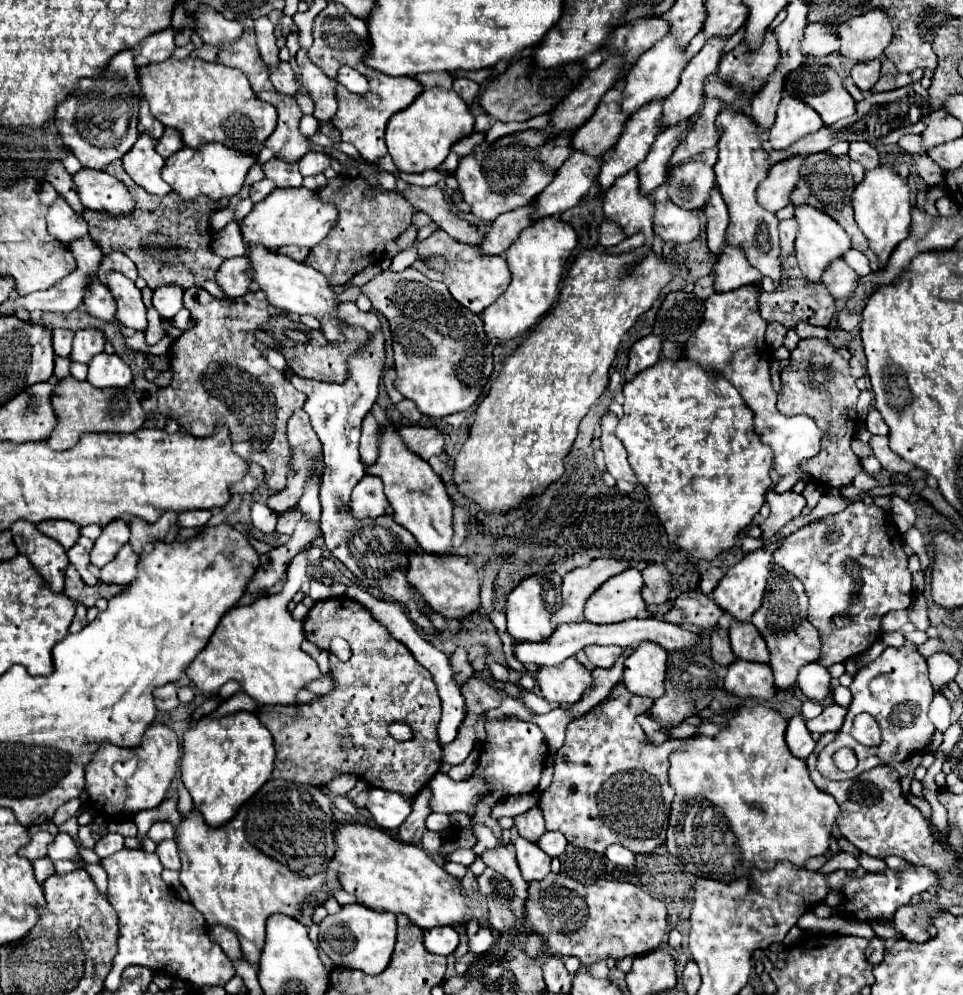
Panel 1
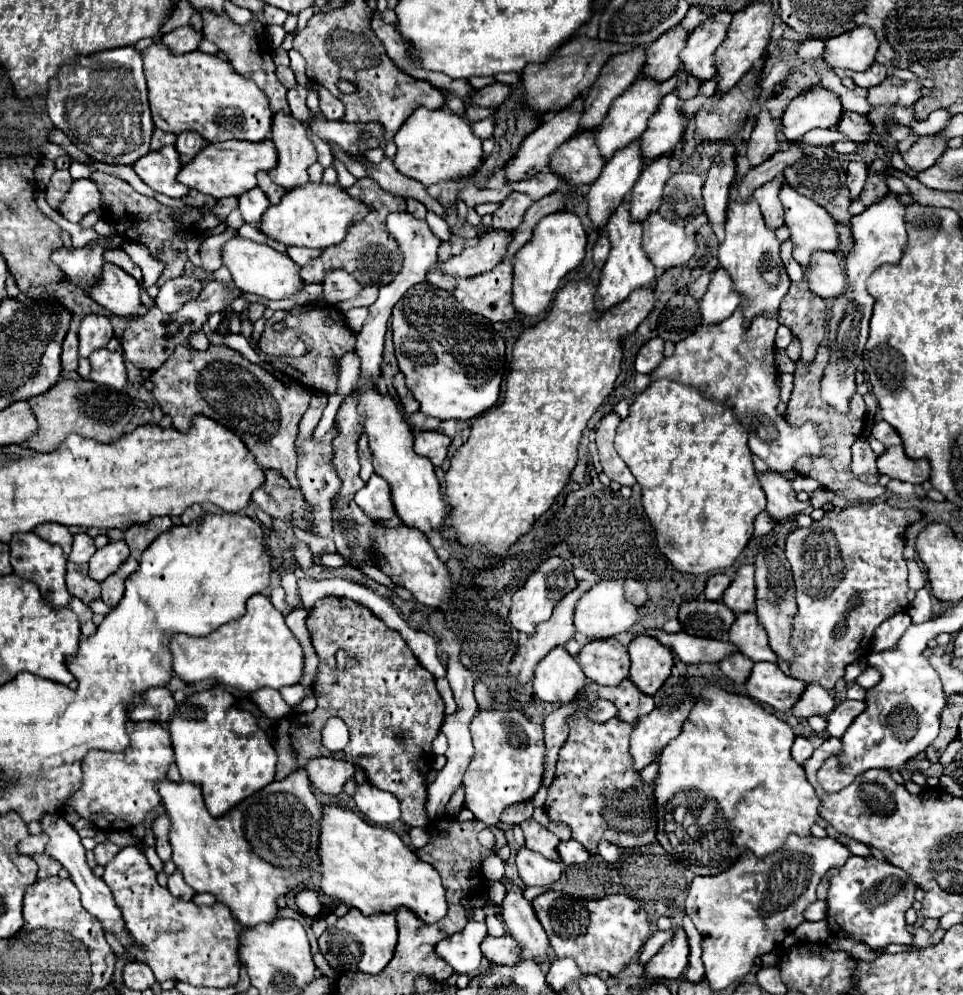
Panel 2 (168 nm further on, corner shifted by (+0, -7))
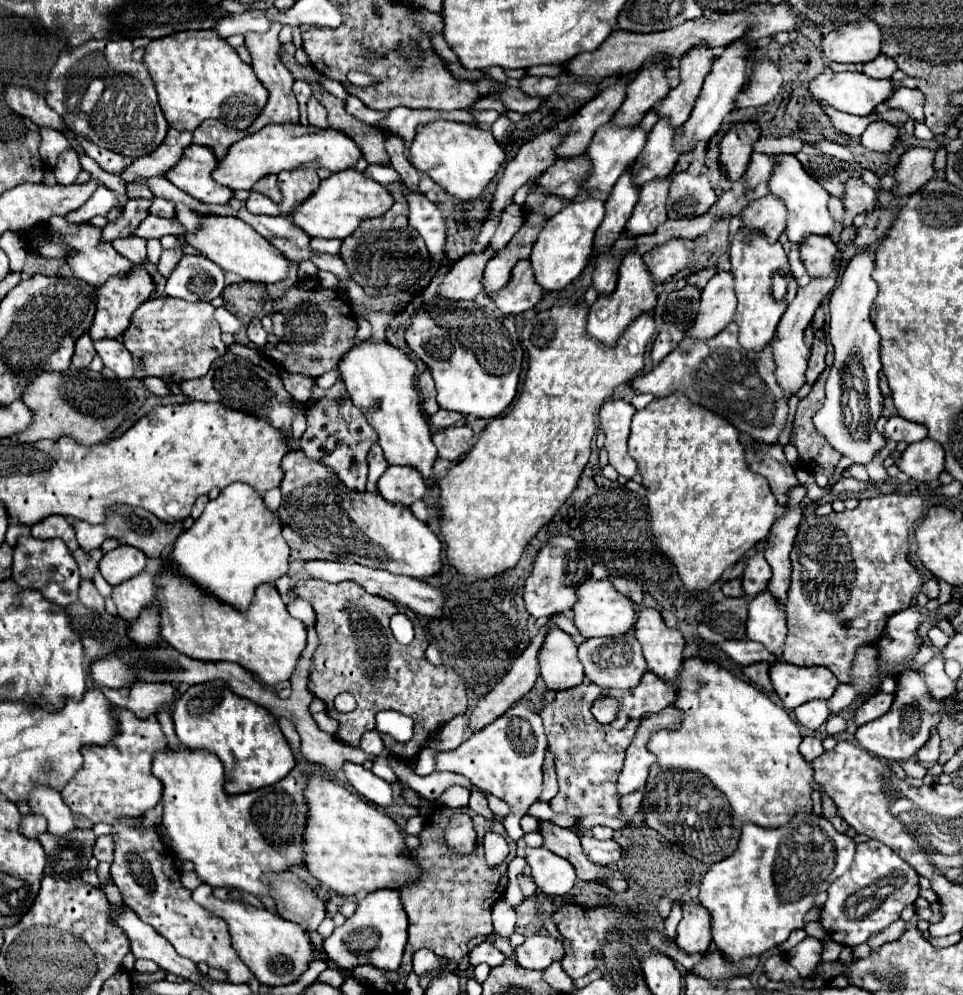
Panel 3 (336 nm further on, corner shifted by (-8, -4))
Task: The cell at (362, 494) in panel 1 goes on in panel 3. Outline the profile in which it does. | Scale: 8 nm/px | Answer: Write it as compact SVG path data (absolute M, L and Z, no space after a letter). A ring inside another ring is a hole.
M388 467L378 481L376 489L386 501L410 507L414 501L422 499L426 491L426 481L416 469L410 467Z

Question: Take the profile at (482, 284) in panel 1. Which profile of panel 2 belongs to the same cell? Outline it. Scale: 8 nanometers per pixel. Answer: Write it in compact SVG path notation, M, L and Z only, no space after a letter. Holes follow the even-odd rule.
M444 242L442 248L440 248L440 262L436 264L436 268L428 274L428 282L438 286L438 288L444 288L448 290L462 306L466 306L470 312L474 314L482 314L486 316L490 322L508 322L512 318L516 318L516 308L512 304L512 262L504 260L500 262L494 270L482 274L482 276L476 276L476 278L470 278L470 280L462 280L462 278L452 278L452 276L442 276L442 272L438 272L440 264L444 260L450 258L450 244Z

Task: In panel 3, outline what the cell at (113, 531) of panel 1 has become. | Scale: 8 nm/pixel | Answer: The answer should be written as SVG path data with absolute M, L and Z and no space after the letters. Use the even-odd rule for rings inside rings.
M120 545L114 551L104 553L100 561L102 577L114 587L128 577L138 575L146 567L146 555L132 545Z

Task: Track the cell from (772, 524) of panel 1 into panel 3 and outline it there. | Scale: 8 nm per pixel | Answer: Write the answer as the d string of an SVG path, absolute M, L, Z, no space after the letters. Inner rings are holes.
M760 445L760 453L754 449L746 449L748 465L754 473L768 479L770 489L778 501L778 505L786 505L788 491L798 483L792 465L786 461L782 445Z

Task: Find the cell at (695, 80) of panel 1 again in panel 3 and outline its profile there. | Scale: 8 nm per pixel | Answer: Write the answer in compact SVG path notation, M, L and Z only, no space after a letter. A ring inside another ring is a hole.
M660 119L646 141L644 151L634 163L634 185L644 185L656 177L666 177L672 173L678 151L674 149L674 137L678 131L670 125L670 119Z

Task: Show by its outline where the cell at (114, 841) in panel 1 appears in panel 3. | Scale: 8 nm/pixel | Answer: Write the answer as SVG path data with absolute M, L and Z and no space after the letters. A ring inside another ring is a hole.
M110 835L98 837L96 845L94 845L94 857L98 861L106 861L112 863L112 853L114 853L114 839Z

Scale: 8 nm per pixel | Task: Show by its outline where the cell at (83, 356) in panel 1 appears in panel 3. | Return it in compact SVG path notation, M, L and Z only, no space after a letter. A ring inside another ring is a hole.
M144 267L140 269L134 269L134 273L130 273L128 277L112 277L104 287L98 289L98 303L96 303L96 315L94 315L94 321L90 325L90 337L94 341L98 339L104 339L106 335L110 335L110 339L116 339L120 337L128 323L130 323L130 317L132 313L138 309L138 305L146 299L150 299L154 293L154 283L150 279L150 275L146 273Z

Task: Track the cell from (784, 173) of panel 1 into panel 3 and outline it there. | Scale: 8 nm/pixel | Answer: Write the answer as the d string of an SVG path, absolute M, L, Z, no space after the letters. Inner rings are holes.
M768 193L766 197L760 197L758 201L752 201L742 213L742 227L746 231L760 229L768 235L770 241L778 241L778 237L786 229L786 207L778 197Z

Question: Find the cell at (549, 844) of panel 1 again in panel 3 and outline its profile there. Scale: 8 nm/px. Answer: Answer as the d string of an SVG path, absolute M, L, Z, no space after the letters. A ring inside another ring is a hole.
M582 835L582 849L586 853L586 857L590 857L590 861L594 861L596 865L612 865L620 859L622 851L620 845L612 839L612 841L600 841L592 835Z

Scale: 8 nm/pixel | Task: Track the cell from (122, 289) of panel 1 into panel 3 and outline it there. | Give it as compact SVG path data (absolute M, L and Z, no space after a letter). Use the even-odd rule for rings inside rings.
M80 225L78 237L64 239L64 243L72 249L72 255L68 257L70 269L78 279L96 289L102 287L110 277L124 277L136 267L132 261L126 261L126 257L122 257L112 243L102 245L100 233L100 229Z

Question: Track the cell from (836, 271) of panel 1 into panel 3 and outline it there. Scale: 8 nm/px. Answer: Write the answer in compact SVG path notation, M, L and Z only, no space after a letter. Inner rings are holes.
M810 235L800 245L800 255L810 277L828 277L830 273L842 269L842 265L836 263L838 245L830 237Z

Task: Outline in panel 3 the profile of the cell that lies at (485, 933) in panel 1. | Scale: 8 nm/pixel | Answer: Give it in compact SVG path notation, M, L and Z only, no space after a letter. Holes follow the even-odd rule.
M532 935L516 947L516 961L524 969L546 969L550 963L560 961L564 955L564 947L554 937Z

